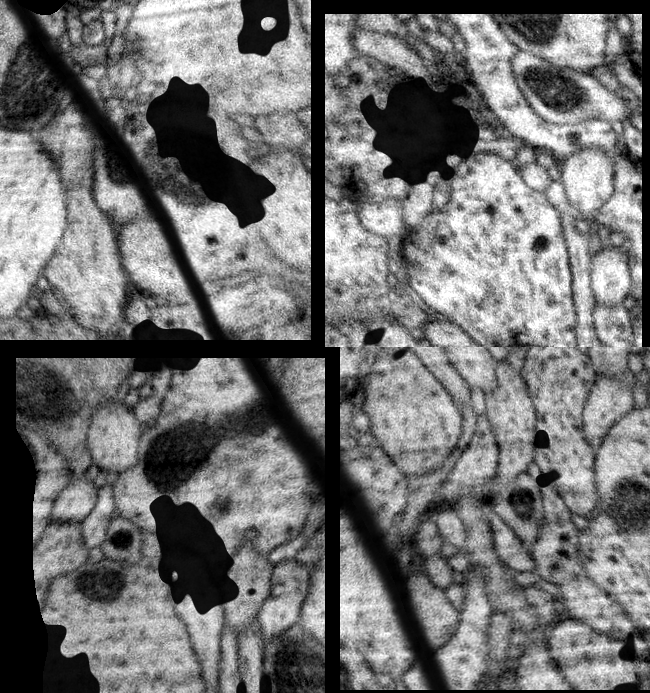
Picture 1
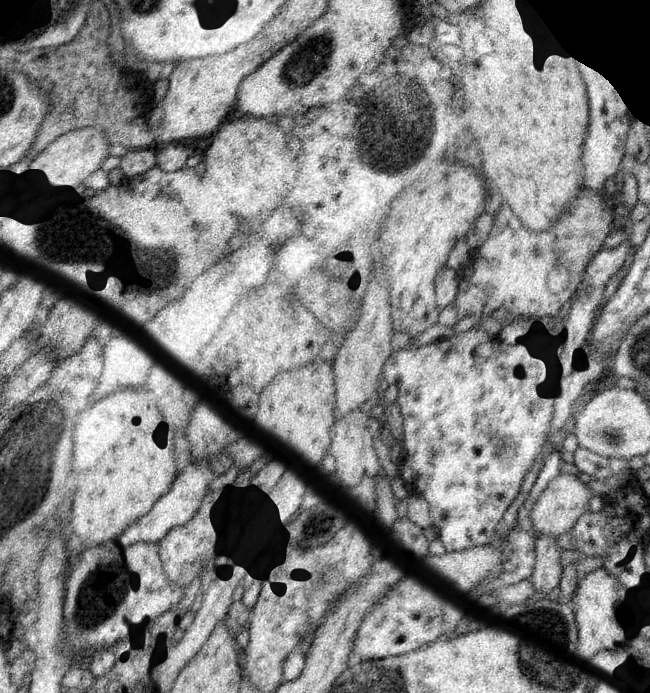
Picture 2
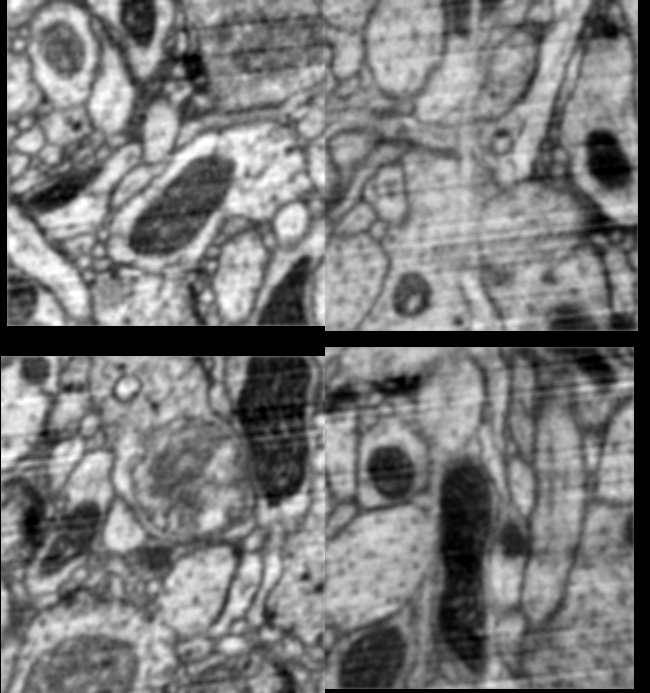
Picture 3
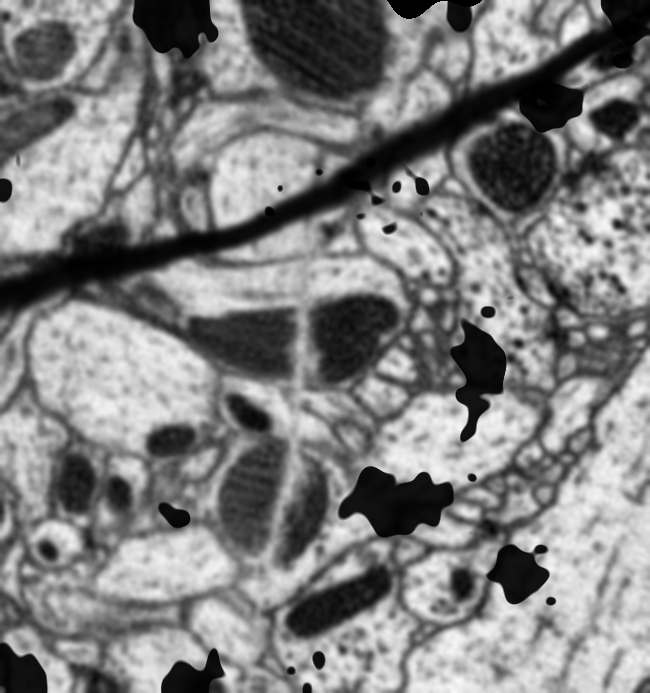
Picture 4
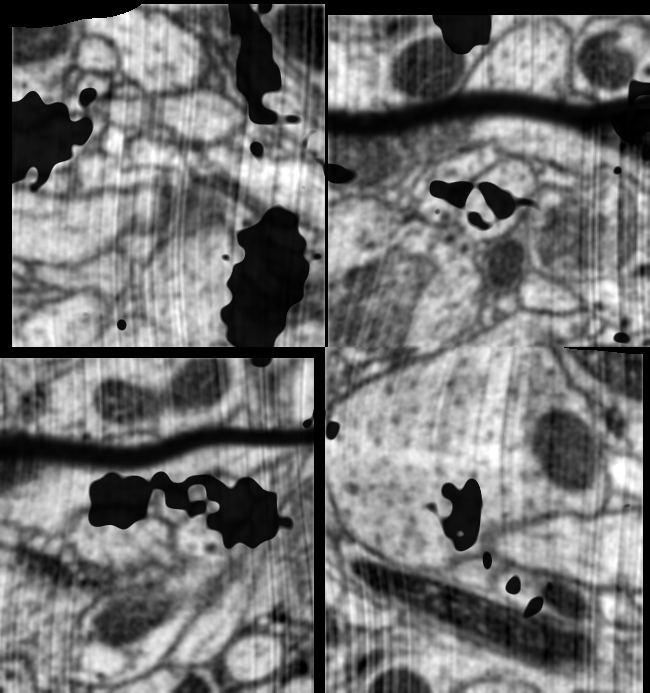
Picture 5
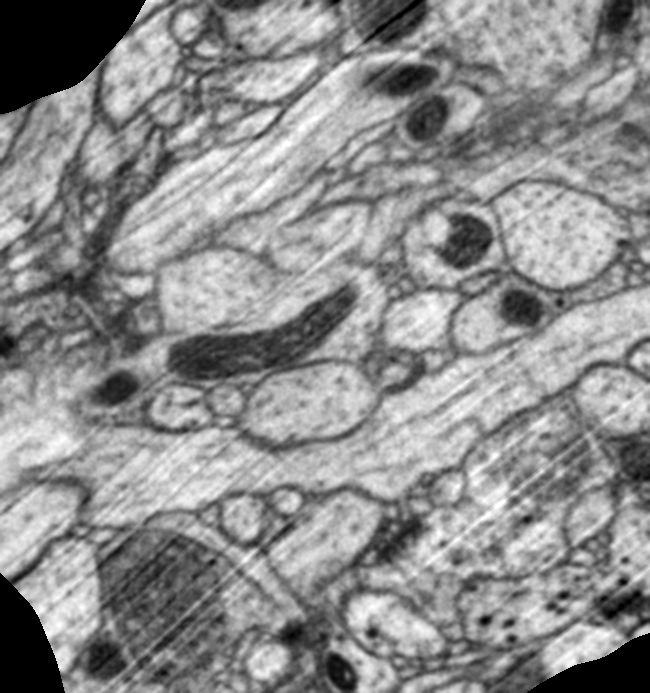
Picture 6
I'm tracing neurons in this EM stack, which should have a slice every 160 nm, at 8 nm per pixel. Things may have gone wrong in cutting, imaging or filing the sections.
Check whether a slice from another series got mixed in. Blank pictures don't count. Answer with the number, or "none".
4

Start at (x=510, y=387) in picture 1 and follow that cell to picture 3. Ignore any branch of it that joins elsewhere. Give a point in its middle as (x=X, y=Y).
(x=244, y=260)

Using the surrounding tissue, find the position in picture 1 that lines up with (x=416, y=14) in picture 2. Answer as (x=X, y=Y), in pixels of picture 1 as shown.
(x=112, y=99)

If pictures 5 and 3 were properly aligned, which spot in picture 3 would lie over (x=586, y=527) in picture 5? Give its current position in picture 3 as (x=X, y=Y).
(x=575, y=502)

